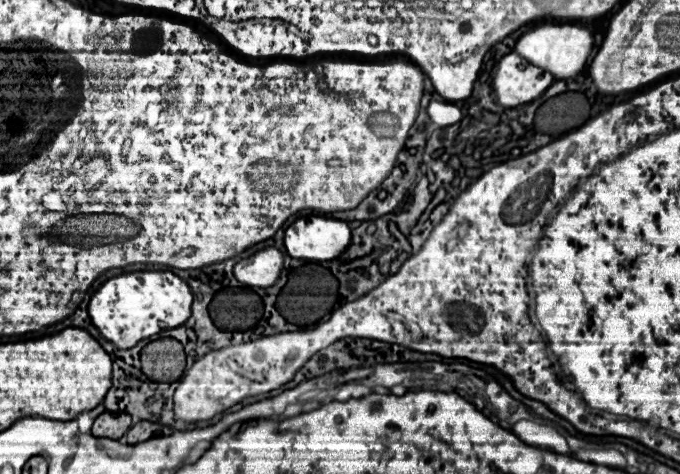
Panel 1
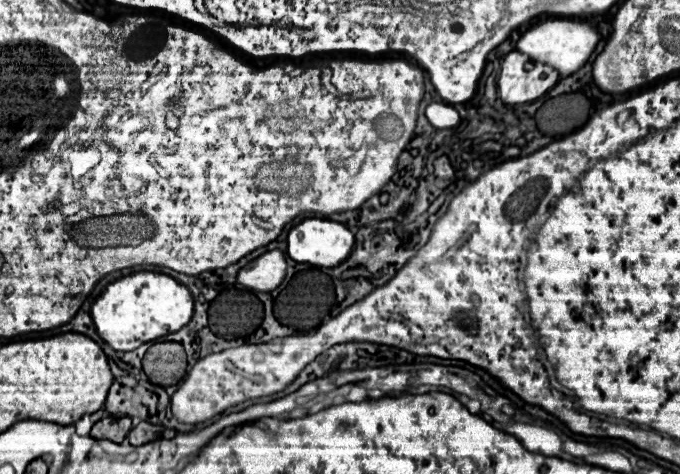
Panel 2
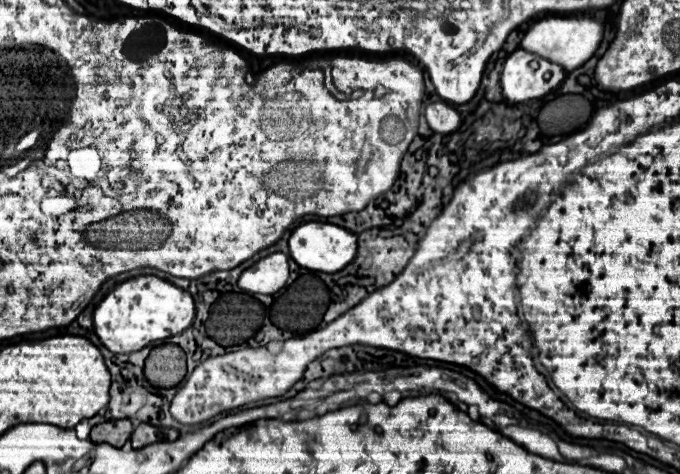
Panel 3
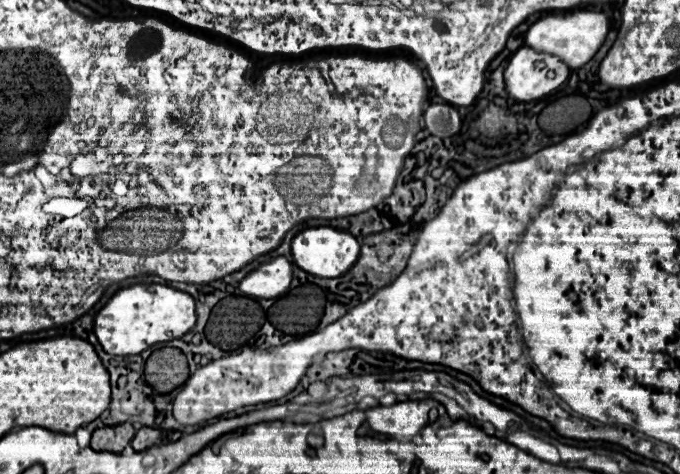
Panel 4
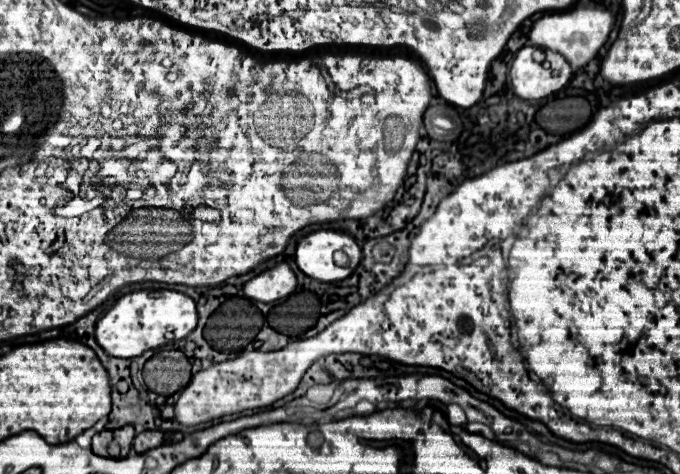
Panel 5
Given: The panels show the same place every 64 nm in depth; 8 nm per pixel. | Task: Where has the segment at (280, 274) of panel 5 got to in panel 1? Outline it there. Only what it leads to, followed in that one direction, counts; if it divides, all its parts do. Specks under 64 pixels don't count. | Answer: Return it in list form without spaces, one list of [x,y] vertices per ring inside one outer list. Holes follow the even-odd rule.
[[[268,246],[264,250],[258,250],[256,254],[236,262],[234,276],[242,284],[254,284],[260,288],[268,288],[274,284],[282,270],[282,252]]]

